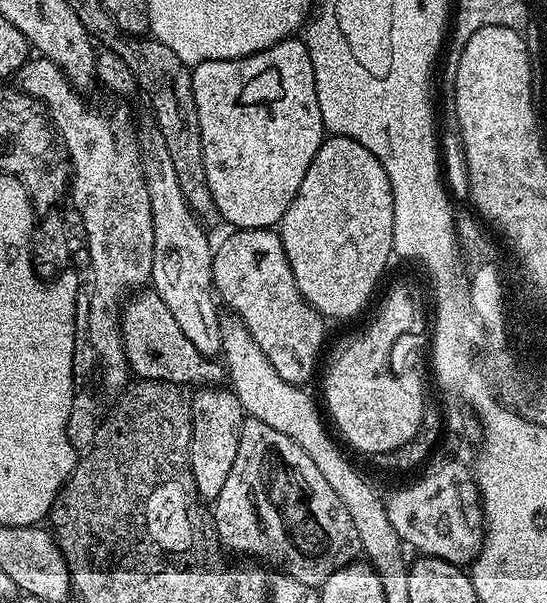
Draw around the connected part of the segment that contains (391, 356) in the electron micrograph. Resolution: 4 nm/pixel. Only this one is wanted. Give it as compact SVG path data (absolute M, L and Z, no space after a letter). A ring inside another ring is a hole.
M404 293L385 296L381 301L368 330L337 355L324 377L323 404L327 416L330 421L332 416L333 423L340 428L341 438L344 436L358 452L369 455L394 451L414 439L424 424L424 413L420 410L422 347L411 340L414 307L408 305ZM404 340L404 349L396 349Z

